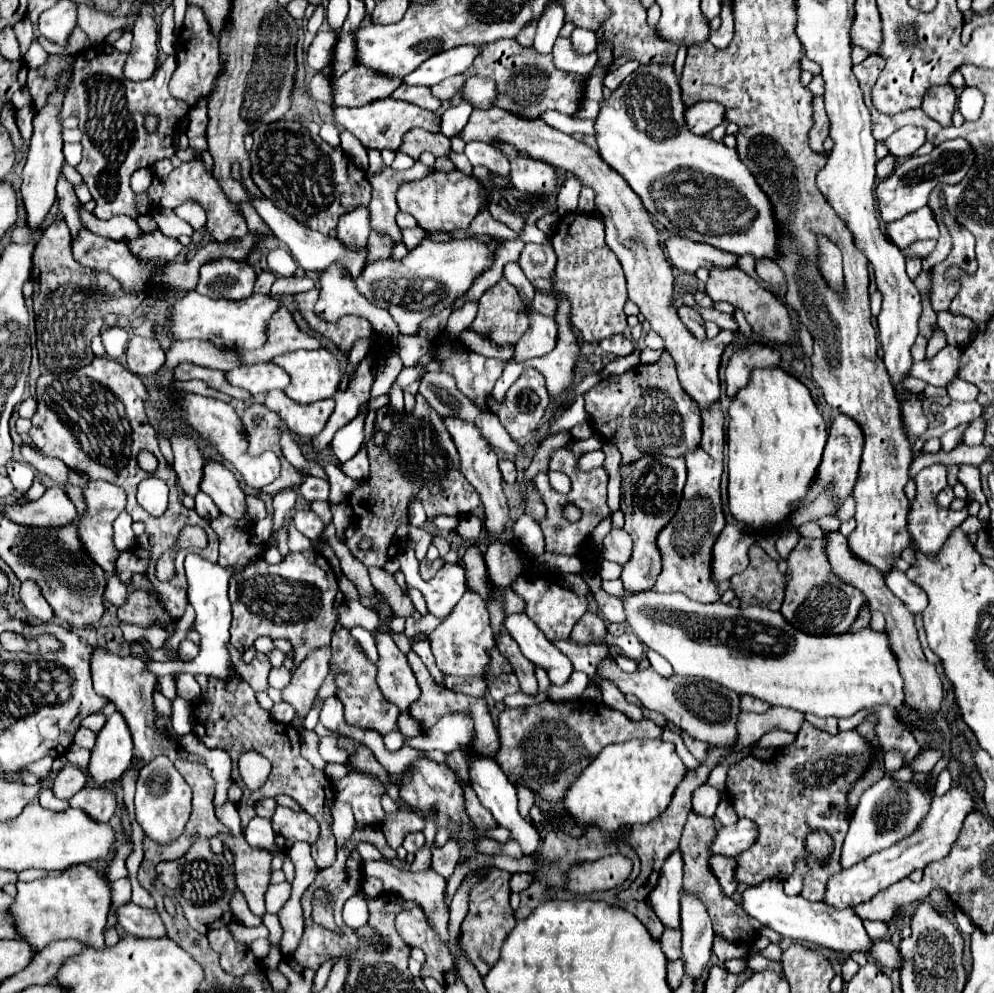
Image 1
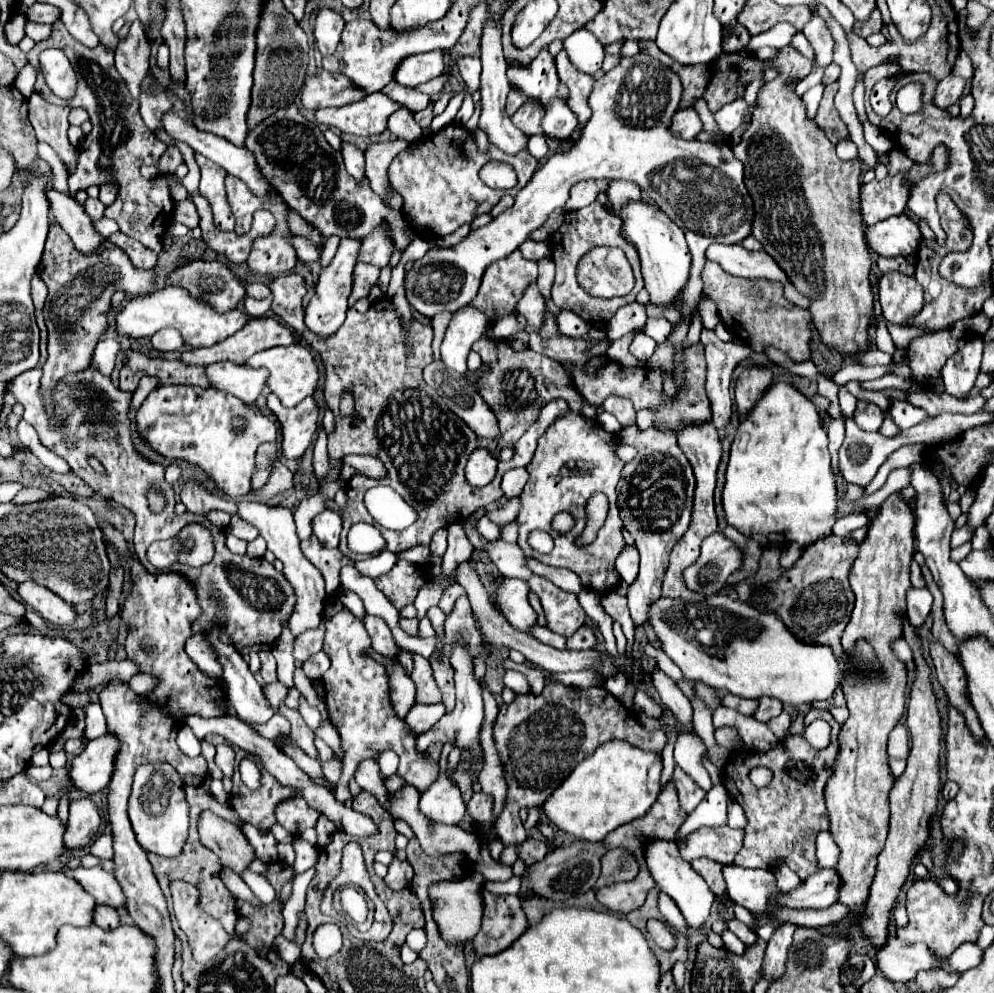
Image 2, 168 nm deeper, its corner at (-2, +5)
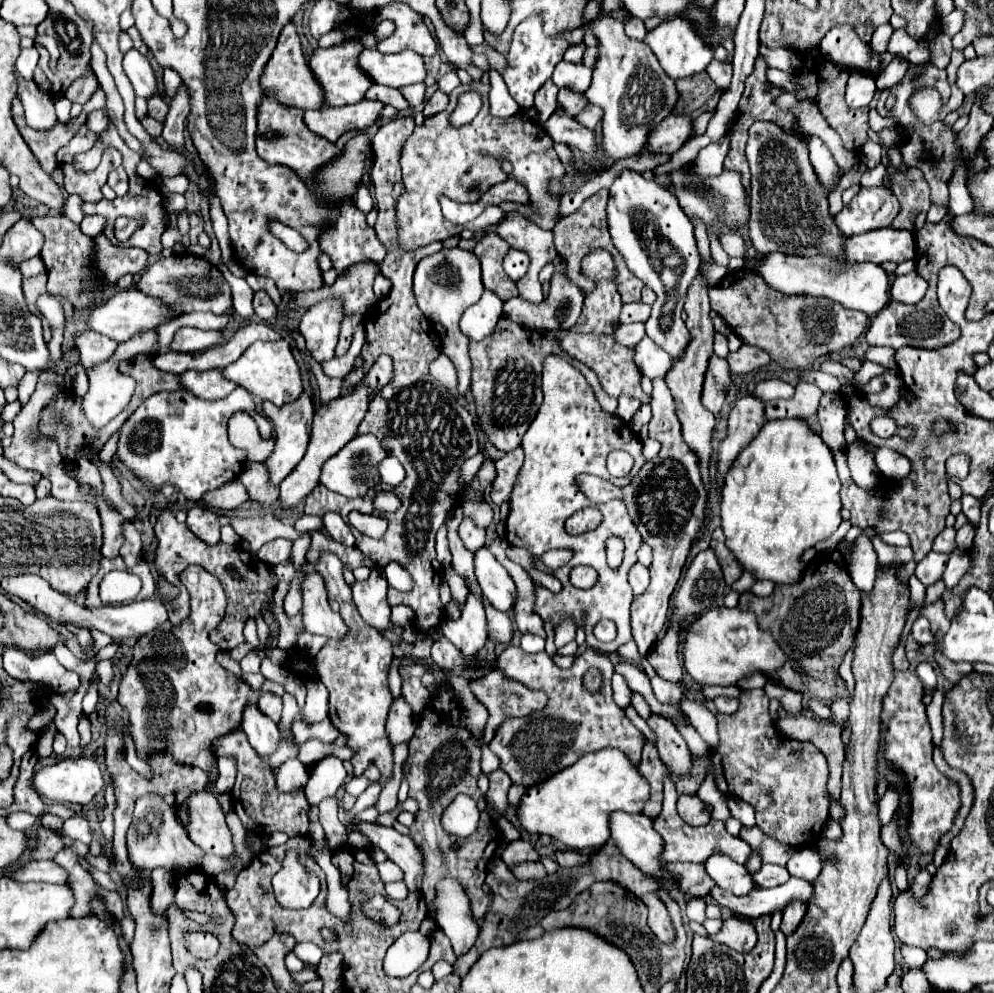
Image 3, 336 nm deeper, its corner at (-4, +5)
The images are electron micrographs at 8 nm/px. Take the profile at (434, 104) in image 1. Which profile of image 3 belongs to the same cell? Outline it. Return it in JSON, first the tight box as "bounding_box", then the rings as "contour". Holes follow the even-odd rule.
{"bounding_box":[366,84,410,112],"contour":[[[374,84],[368,92],[366,92],[368,100],[380,100],[384,104],[394,106],[398,112],[406,112],[410,108],[410,104],[406,102],[406,98],[402,96],[400,90],[390,88],[390,86],[382,86],[382,84]]]}

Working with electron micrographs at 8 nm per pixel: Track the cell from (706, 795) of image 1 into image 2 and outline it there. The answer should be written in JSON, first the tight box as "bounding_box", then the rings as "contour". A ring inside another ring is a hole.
{"bounding_box":[674,730,712,790],"contour":[[[684,730],[676,740],[674,760],[678,766],[682,766],[682,770],[686,770],[686,774],[694,778],[694,782],[698,782],[698,786],[702,786],[704,790],[710,790],[712,780],[702,764],[704,756],[706,756],[706,746],[702,738],[694,730]]]}

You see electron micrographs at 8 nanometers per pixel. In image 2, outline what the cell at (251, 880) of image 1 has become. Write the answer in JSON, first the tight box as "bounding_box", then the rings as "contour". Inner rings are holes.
{"bounding_box":[198,810,254,872],"contour":[[[210,810],[200,814],[198,834],[200,842],[220,858],[222,866],[230,866],[234,872],[242,872],[242,868],[248,868],[248,862],[254,860],[254,850],[242,830]]]}

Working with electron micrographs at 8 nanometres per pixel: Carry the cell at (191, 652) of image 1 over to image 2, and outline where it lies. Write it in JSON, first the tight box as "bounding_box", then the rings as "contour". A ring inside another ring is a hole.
{"bounding_box":[186,634,222,678],"contour":[[[194,634],[194,638],[190,638],[190,642],[186,642],[186,652],[204,674],[210,674],[212,678],[222,676],[222,664],[218,660],[218,654],[214,652],[212,644],[206,640],[206,634]]]}

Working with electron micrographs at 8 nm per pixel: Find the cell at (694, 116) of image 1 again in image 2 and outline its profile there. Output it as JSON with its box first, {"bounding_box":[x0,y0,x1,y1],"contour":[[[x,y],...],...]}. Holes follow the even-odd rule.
{"bounding_box":[670,108,702,140],"contour":[[[680,108],[670,124],[674,136],[684,140],[694,140],[702,132],[702,120],[694,108]]]}

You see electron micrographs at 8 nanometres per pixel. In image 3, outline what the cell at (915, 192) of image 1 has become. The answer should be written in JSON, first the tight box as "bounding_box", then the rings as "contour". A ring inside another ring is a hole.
{"bounding_box":[834,188,900,236],"contour":[[[860,188],[852,202],[846,204],[834,220],[844,236],[854,236],[880,226],[890,226],[898,212],[900,204],[890,188]]]}

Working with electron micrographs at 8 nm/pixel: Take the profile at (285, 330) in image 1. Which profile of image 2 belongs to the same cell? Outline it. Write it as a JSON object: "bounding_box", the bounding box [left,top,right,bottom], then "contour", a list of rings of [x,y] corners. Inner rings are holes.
{"bounding_box":[180,318,296,366],"contour":[[[252,318],[246,322],[246,326],[242,330],[238,330],[234,336],[226,338],[224,342],[218,342],[210,348],[186,348],[182,354],[180,354],[180,362],[188,364],[188,366],[208,366],[208,364],[214,364],[214,362],[222,362],[222,360],[230,360],[234,364],[242,364],[242,360],[246,362],[252,354],[260,352],[260,350],[268,350],[268,348],[274,348],[274,346],[290,346],[294,344],[296,338],[294,334],[284,328],[280,322],[276,322],[274,318]]]}

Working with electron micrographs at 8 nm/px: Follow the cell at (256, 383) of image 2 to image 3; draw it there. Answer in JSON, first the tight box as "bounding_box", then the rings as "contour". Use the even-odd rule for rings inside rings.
{"bounding_box":[180,370,236,400],"contour":[[[188,370],[180,376],[180,382],[186,390],[190,390],[192,394],[196,394],[202,400],[220,400],[226,398],[236,384],[228,382],[222,374],[222,370]]]}

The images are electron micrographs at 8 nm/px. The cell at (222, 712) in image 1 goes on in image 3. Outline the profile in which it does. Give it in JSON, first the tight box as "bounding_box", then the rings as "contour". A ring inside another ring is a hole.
{"bounding_box":[212,728,308,838],"contour":[[[238,728],[232,730],[212,744],[216,756],[234,756],[238,760],[238,778],[232,788],[232,800],[234,800],[234,812],[242,820],[244,828],[260,838],[268,838],[274,830],[286,832],[290,838],[304,836],[308,830],[308,800],[304,794],[280,794],[276,792],[274,776],[266,761],[258,756],[255,750],[248,744],[246,734]]]}

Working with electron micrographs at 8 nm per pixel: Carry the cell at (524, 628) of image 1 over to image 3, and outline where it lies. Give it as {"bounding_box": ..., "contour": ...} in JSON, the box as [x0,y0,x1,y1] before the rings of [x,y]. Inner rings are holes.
{"bounding_box":[474,548,516,612],"contour":[[[480,548],[474,554],[474,568],[478,584],[490,604],[500,612],[512,612],[512,606],[516,604],[516,584],[488,548]]]}

